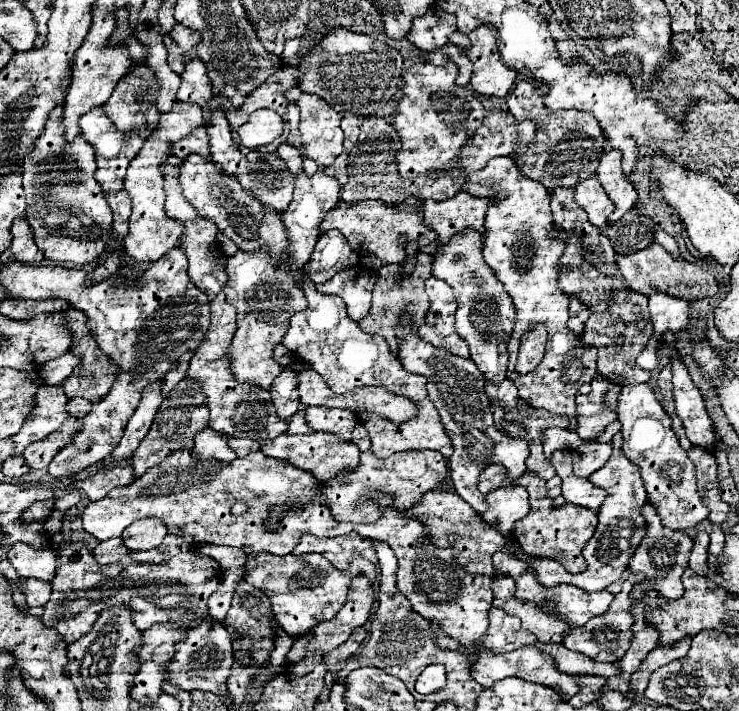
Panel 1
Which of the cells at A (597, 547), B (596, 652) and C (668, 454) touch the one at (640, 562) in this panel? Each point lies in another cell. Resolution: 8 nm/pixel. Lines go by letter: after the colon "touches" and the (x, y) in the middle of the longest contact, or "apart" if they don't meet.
A: touches (644, 533)
B: touches (642, 573)
C: touches (660, 518)

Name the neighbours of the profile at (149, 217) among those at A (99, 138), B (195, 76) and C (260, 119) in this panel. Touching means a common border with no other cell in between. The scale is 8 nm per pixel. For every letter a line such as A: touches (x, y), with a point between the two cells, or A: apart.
A: touches (130, 162)
B: touches (190, 103)
C: apart

